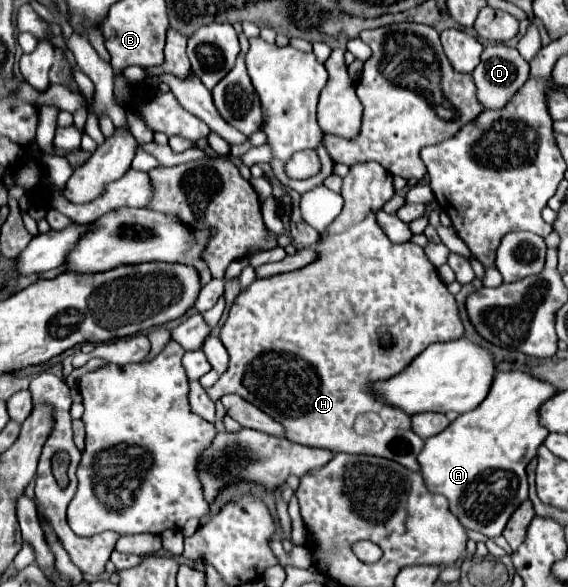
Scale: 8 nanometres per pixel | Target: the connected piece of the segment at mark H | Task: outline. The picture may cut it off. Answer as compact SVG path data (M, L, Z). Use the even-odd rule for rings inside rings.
M362 163L362 165L354 165L350 167L350 173L344 177L344 185L342 185L342 197L344 197L344 209L342 213L334 219L334 223L328 227L328 231L324 233L322 241L318 243L318 259L298 271L290 271L290 273L282 273L282 275L274 275L268 279L256 279L250 287L246 287L236 301L230 307L228 319L222 325L220 331L220 341L224 343L226 351L228 351L228 369L226 373L220 375L220 379L206 389L210 399L220 399L226 393L238 393L242 399L246 399L248 403L256 405L258 409L262 409L266 415L274 417L274 421L278 421L284 429L286 429L286 439L300 443L300 445L308 445L308 447L322 447L322 449L334 449L334 453L364 453L364 455L376 455L376 457L386 457L392 461L398 461L400 465L408 467L410 471L420 471L418 465L418 453L424 447L424 439L420 439L418 435L414 435L414 431L410 429L410 415L402 413L400 409L394 409L392 405L386 405L382 401L378 401L374 397L372 385L376 381L386 381L390 377L394 377L396 373L402 373L414 357L418 357L430 343L438 343L438 341L448 341L448 339L460 339L464 335L464 325L458 313L458 305L454 295L448 293L446 285L442 283L442 279L438 277L438 271L434 269L434 265L426 259L424 249L408 243L408 245L394 245L384 231L378 227L376 223L376 211L382 209L382 205L394 195L394 187L392 187L392 175L386 173L386 169L382 169L382 165L378 163Z

